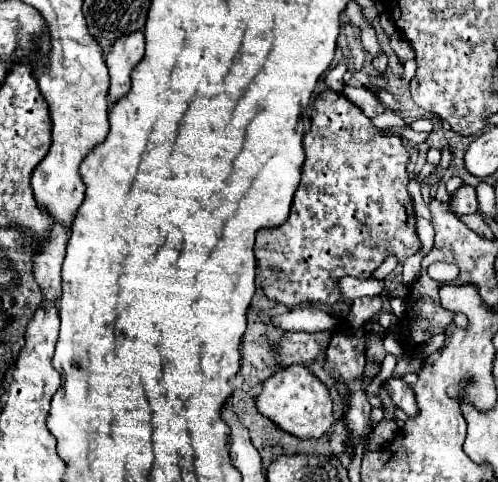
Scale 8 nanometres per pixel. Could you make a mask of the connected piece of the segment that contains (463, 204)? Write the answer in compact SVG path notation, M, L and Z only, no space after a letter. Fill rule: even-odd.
M461 186L457 192L455 204L451 204L451 210L457 210L459 214L473 214L479 210L477 192L473 186Z

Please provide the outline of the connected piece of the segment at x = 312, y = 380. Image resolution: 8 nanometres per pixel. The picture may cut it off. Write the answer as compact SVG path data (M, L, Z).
M299 364L281 368L269 376L255 398L255 406L259 414L269 418L279 430L303 440L321 438L335 422L331 414L331 398L325 384L321 384L307 368Z

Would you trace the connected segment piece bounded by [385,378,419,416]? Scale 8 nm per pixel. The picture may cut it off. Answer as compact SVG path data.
M391 378L385 382L385 388L397 408L401 408L407 416L417 416L419 410L417 410L417 402L415 402L415 392L409 384L405 384L403 380Z

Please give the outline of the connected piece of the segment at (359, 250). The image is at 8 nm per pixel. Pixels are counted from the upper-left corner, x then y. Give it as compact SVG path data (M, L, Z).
M325 90L315 98L311 130L303 136L303 148L307 158L287 222L279 228L259 230L257 234L257 278L261 280L263 294L287 308L295 308L303 302L333 306L343 302L343 294L339 292L339 280L343 276L371 278L389 254L395 254L403 262L421 250L415 232L413 202L407 192L409 152L401 136L385 136L371 124L359 106L333 90Z

